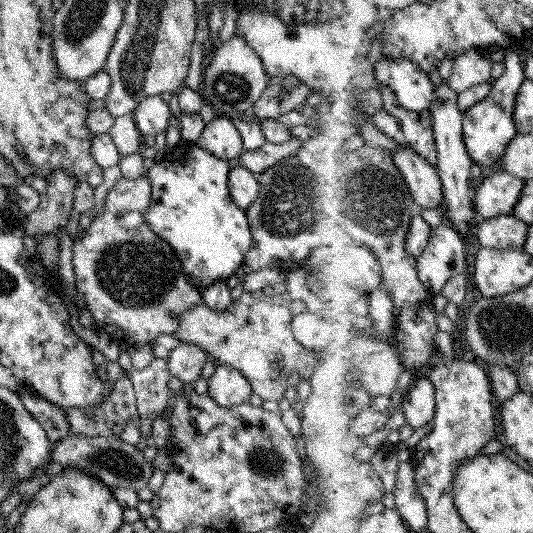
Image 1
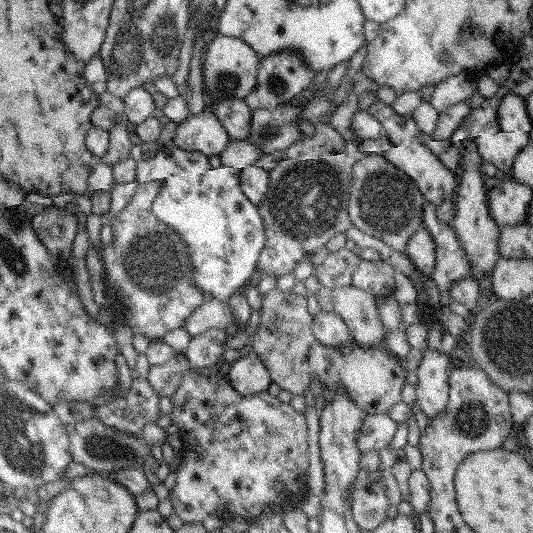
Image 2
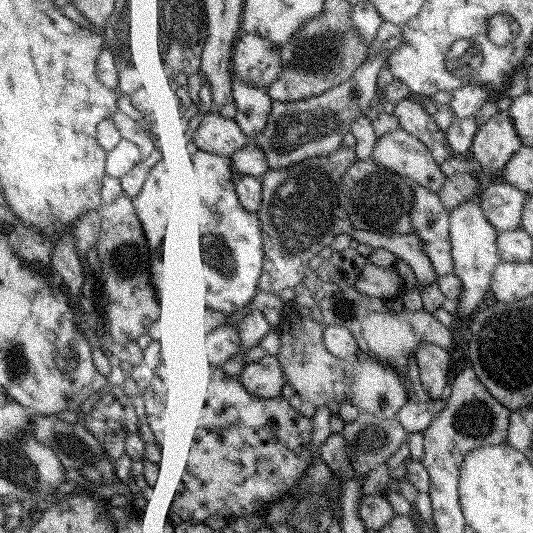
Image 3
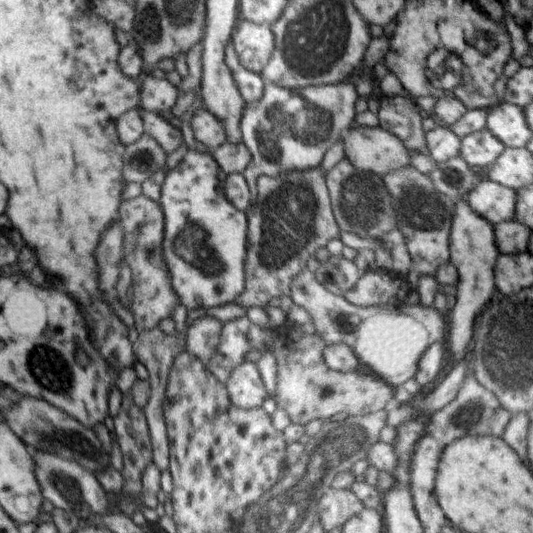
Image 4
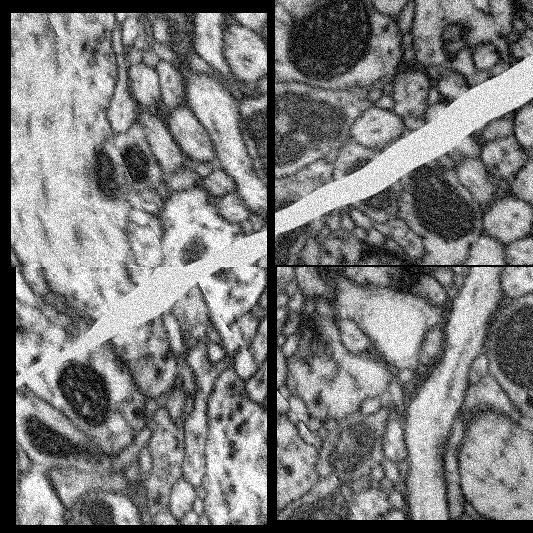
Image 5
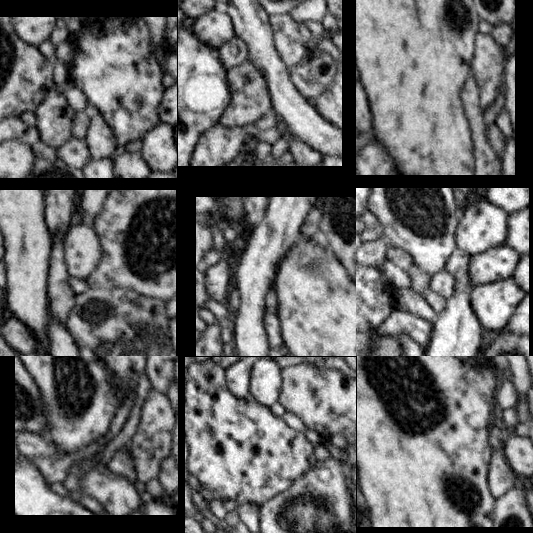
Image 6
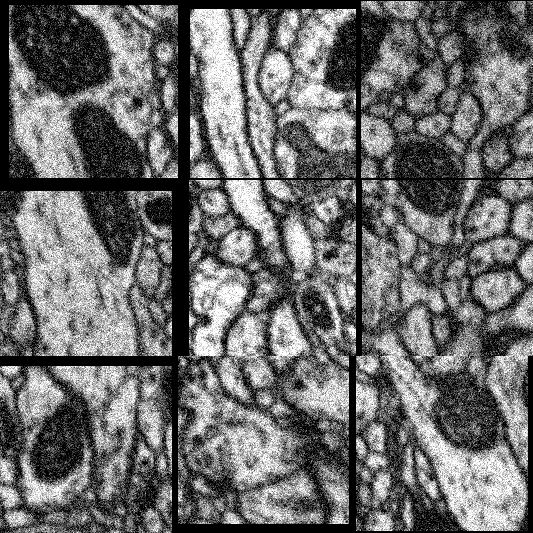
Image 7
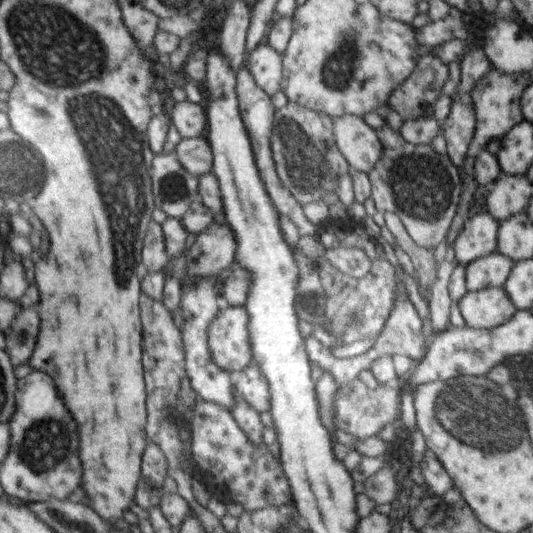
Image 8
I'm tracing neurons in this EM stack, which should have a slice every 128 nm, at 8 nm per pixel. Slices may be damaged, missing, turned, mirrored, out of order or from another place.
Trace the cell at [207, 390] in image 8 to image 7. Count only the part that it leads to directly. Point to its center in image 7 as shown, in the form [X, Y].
[219, 288]

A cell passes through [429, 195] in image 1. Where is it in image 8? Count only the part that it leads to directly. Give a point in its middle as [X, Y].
[361, 145]

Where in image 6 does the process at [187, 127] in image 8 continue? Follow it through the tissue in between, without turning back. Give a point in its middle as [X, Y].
[522, 457]

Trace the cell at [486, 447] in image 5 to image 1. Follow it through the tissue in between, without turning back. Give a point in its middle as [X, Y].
[495, 499]

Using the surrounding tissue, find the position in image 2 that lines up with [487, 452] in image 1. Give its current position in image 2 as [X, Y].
[500, 458]

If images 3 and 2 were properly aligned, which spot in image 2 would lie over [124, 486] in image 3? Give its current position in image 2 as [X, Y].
[147, 484]

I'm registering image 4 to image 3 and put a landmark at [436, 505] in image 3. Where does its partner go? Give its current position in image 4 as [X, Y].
[412, 499]

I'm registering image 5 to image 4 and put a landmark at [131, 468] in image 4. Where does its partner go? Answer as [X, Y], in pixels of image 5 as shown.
[152, 472]

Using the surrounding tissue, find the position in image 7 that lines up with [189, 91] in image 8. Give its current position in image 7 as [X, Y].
[196, 106]

